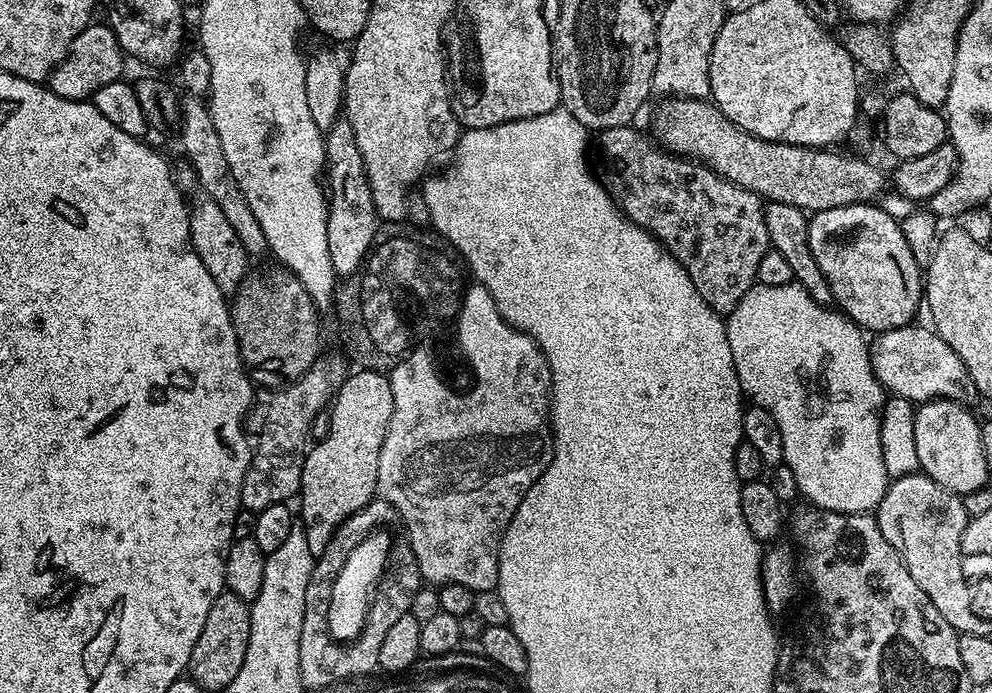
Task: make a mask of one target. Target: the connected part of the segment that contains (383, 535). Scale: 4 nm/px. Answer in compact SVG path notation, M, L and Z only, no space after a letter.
M381 530L366 538L347 558L346 565L342 566L342 571L334 582L333 593L330 596L329 627L330 634L337 643L355 640L364 628L369 606L391 557L394 540L389 534L389 531Z

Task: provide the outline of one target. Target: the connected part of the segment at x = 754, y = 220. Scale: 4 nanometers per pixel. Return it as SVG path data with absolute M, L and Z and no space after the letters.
M627 126L621 128L605 128L599 133L600 138L600 168L602 173L602 183L604 188L611 194L612 199L616 201L620 211L636 223L639 228L648 232L655 240L659 240L663 244L665 250L678 261L686 270L686 274L690 274L690 282L694 282L694 290L698 290L698 294L702 294L702 298L714 311L727 314L733 312L738 306L738 302L742 302L742 298L757 283L756 275L758 274L758 266L762 262L762 258L770 251L768 243L768 231L766 230L766 218L764 217L765 201L750 190L746 190L742 186L738 186L734 182L730 182L724 176L719 176L713 172L711 168L704 167L703 164L689 160L685 157L675 155L659 146L651 139L648 140L640 132L635 132L635 127Z

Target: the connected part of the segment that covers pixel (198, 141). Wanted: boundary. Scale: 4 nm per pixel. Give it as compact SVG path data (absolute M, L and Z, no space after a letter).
M185 97L180 104L179 128L180 142L182 148L190 160L201 188L206 192L207 199L212 200L222 210L226 220L233 227L238 235L238 240L247 250L249 257L265 254L269 251L266 236L262 233L261 226L250 210L249 203L246 202L245 195L242 194L241 187L238 186L233 172L230 170L229 162L223 153L221 138L214 127L211 112L204 108L203 103L195 97Z

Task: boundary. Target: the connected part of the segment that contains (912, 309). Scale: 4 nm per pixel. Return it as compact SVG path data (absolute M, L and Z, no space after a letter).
M869 202L817 212L809 219L808 229L810 250L814 250L814 258L818 261L818 266L822 266L826 282L830 282L833 301L848 319L869 333L872 331L872 334L907 328L915 321L912 319L919 308L921 311L924 295L922 265L916 261L914 254L910 254L910 246L906 242L906 234L902 234L899 220L892 218L875 203Z

